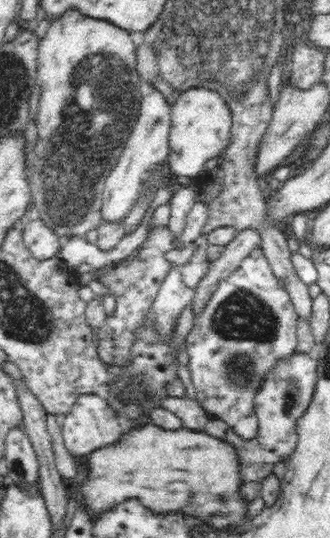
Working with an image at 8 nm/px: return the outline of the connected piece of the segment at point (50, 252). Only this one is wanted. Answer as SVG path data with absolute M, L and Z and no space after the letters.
M35 219L25 223L23 239L30 253L40 261L59 258L64 240L59 237L43 220Z

